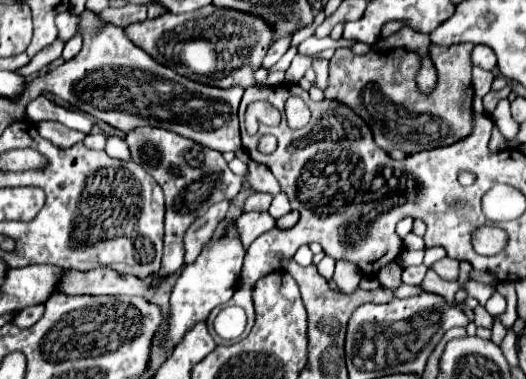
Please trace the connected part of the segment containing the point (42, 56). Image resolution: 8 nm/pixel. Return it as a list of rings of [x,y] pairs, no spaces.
[[[55,39],[51,45],[47,45],[45,49],[41,49],[33,59],[31,59],[31,63],[29,65],[25,65],[23,69],[19,69],[17,73],[21,73],[21,75],[25,75],[25,77],[29,77],[29,75],[33,75],[33,73],[37,73],[39,69],[43,69],[45,65],[49,65],[49,63],[53,63],[53,61],[57,61],[59,57],[61,57],[61,51],[63,51],[63,41],[59,41],[59,39]]]

